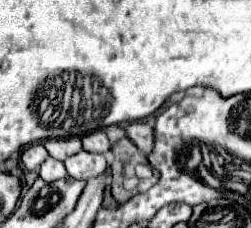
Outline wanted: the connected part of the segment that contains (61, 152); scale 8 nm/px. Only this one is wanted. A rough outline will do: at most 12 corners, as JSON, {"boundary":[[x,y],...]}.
{"boundary":[[79,138],[45,140],[47,152],[65,160],[81,150]]}

